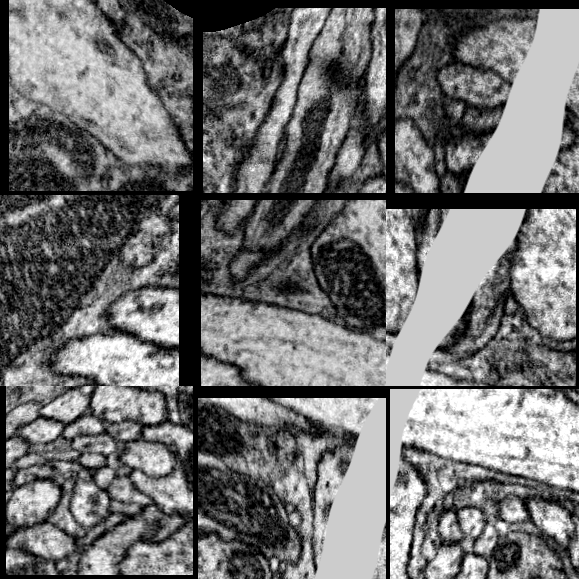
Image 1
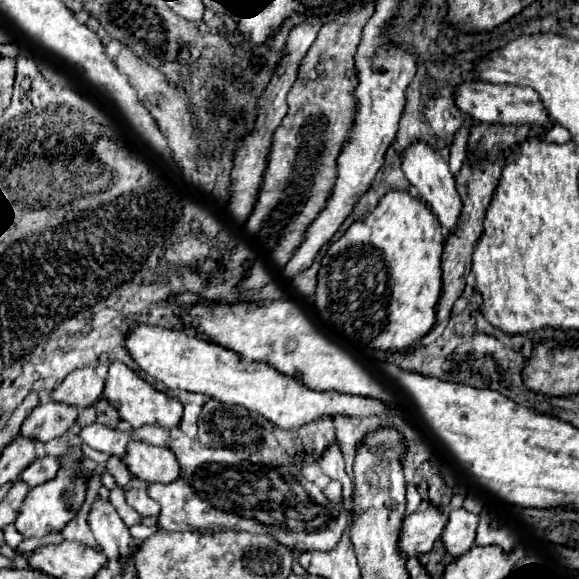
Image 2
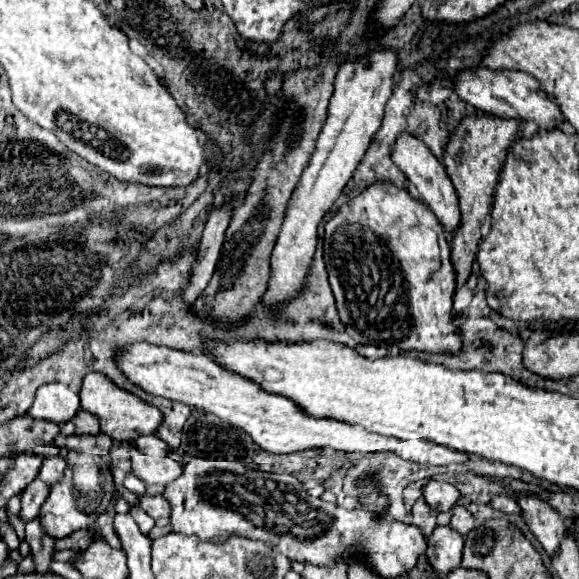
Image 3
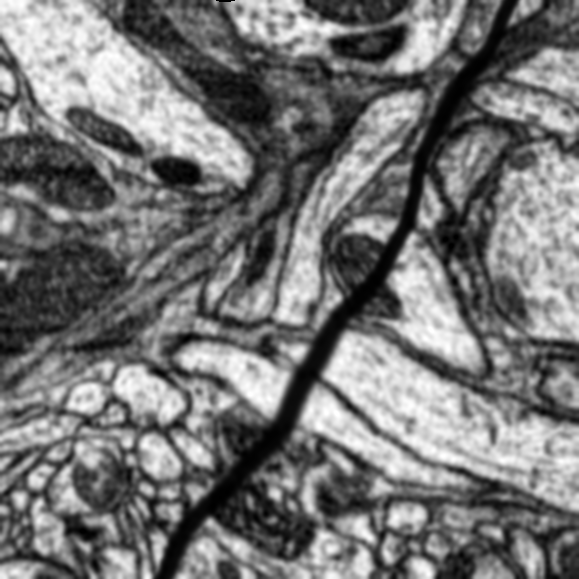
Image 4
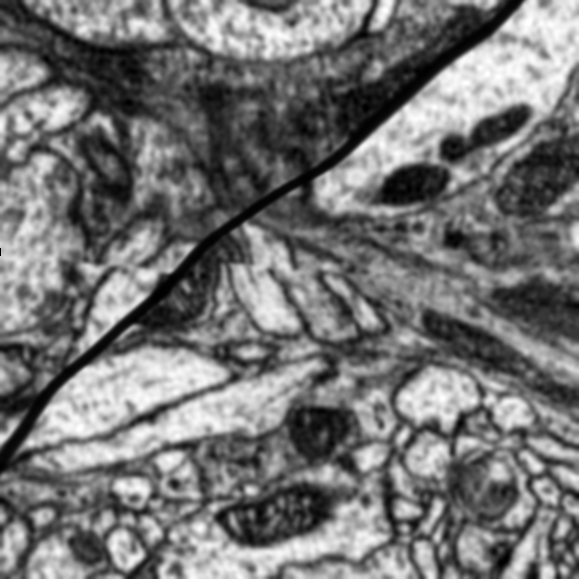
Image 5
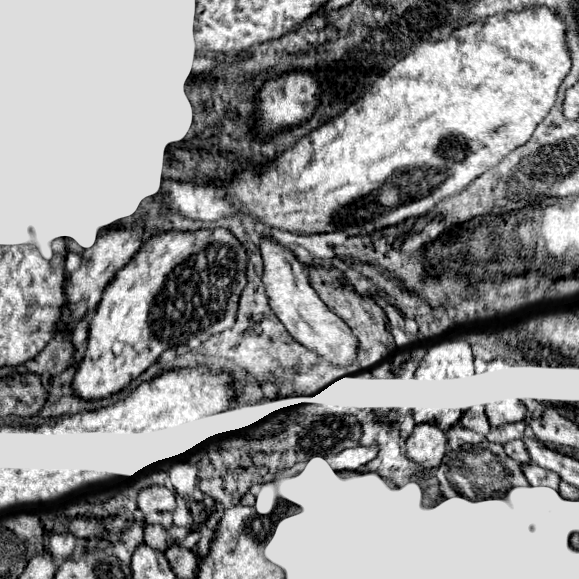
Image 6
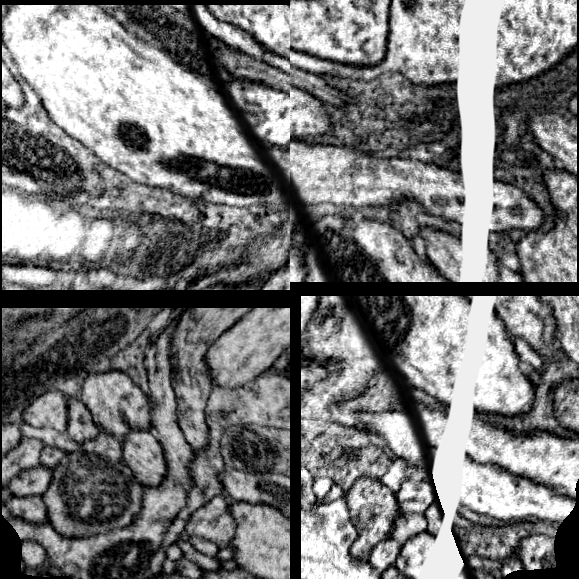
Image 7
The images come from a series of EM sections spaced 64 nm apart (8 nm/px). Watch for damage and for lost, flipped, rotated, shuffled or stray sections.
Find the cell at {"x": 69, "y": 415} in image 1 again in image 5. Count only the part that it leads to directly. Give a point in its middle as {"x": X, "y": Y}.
{"x": 512, "y": 415}

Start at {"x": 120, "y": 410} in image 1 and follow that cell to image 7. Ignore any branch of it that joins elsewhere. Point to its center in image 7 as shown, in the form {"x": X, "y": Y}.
{"x": 115, "y": 401}

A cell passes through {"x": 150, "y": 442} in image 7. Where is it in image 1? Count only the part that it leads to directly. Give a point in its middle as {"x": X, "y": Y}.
{"x": 154, "y": 459}

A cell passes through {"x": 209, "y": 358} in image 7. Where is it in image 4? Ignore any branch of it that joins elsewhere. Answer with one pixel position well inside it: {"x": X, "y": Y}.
{"x": 385, "y": 125}

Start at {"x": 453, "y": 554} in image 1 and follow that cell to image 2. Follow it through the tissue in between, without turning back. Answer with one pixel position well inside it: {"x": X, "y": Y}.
{"x": 419, "y": 532}

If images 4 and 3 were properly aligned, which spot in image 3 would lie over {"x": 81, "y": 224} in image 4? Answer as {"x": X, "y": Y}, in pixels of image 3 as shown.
{"x": 48, "y": 228}

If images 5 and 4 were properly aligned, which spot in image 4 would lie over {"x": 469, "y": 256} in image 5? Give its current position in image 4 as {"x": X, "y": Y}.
{"x": 144, "y": 242}

